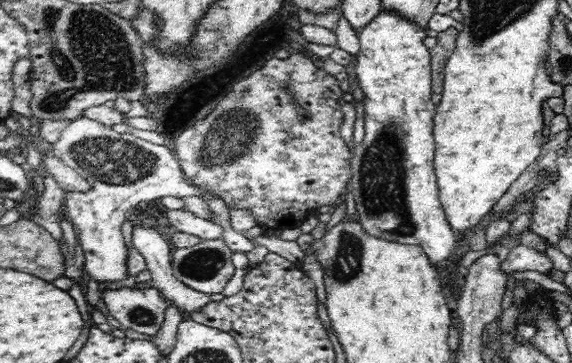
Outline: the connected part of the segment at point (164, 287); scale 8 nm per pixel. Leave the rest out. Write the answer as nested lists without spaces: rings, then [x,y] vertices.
[[[153,226],[133,228],[133,246],[145,257],[147,269],[152,274],[153,287],[161,292],[166,301],[174,304],[184,314],[199,312],[215,298],[199,293],[183,285],[172,273],[170,244]]]

